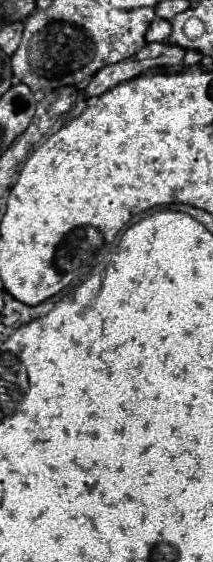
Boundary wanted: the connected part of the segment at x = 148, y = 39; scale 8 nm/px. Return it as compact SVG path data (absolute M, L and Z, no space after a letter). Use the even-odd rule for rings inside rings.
M157 19L157 21L149 27L149 31L147 31L147 35L145 35L145 43L155 43L155 41L165 43L167 37L169 37L169 33L171 33L171 23L165 21L165 19Z

